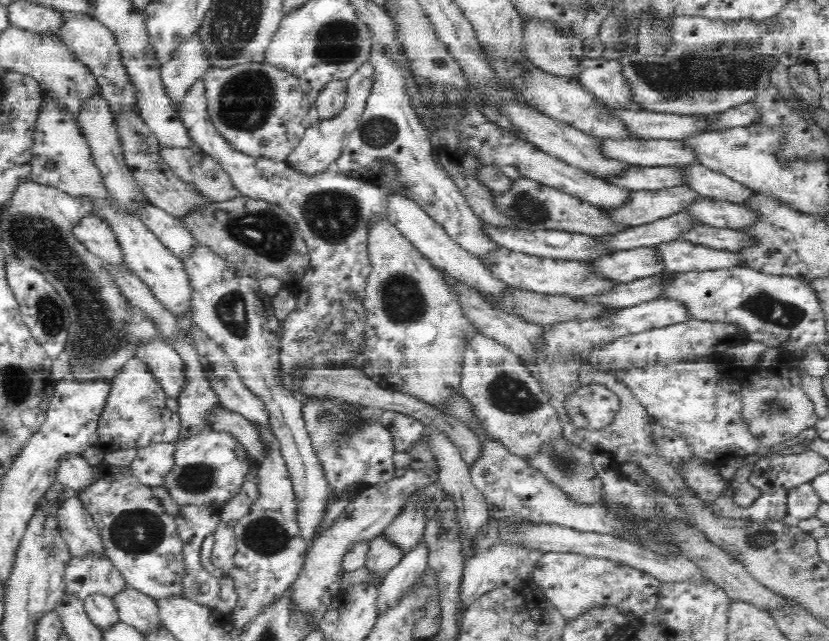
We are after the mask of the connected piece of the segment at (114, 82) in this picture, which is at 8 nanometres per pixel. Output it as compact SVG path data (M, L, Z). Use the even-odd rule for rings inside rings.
M59 8L54 11L60 13L60 24L56 28L56 36L62 44L72 50L76 60L92 73L104 98L111 104L111 110L120 110L120 104L127 104L127 108L137 110L134 87L124 72L124 66L120 63L120 51L112 31L96 19L92 13L59 10Z

